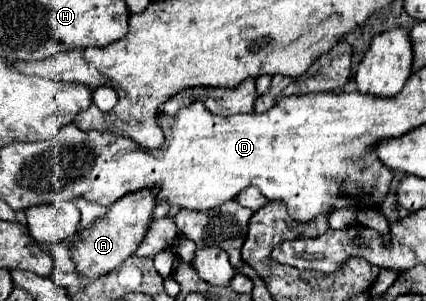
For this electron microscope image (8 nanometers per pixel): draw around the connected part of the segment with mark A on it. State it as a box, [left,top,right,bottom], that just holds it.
[73,188,159,280]

